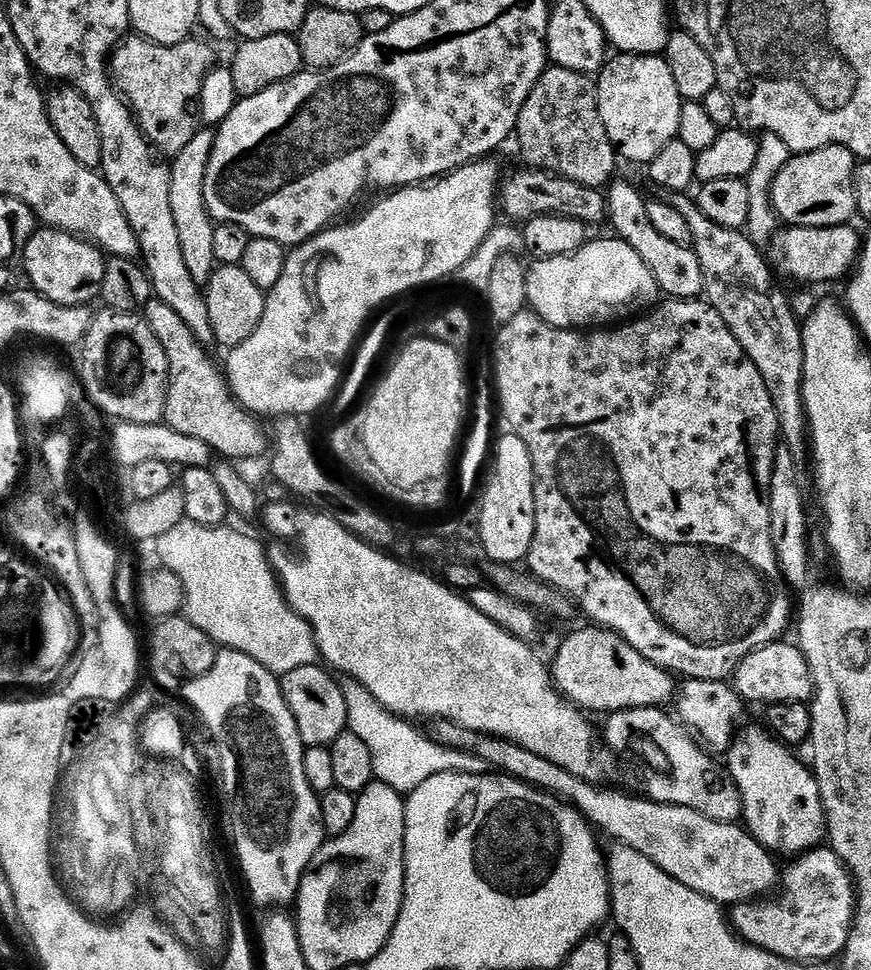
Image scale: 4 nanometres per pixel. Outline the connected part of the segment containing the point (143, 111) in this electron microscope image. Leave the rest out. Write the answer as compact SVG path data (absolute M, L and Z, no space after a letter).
M136 34L125 39L110 57L110 79L116 91L131 108L153 149L157 153L169 152L172 158L198 130L193 105L199 101L202 82L214 67L211 46L196 39L189 38L181 44L155 44Z

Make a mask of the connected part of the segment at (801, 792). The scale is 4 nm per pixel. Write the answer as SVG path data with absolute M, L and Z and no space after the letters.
M743 727L737 733L726 753L726 772L740 792L744 803L742 824L749 835L777 857L795 858L817 847L826 836L818 782L811 767L803 765L787 745L761 728Z

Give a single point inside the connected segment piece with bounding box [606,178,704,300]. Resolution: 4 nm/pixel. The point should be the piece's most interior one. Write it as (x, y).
(676, 268)

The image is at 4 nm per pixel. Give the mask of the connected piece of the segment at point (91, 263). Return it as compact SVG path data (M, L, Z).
M44 226L33 234L30 242L26 242L22 272L28 275L32 283L29 284L31 291L55 304L79 308L91 305L91 300L101 295L105 265L105 253L95 244L68 232Z

